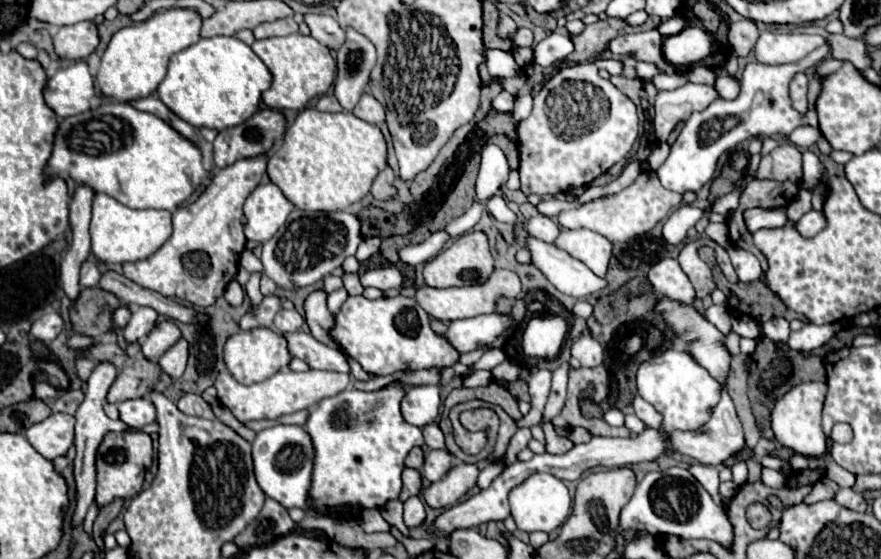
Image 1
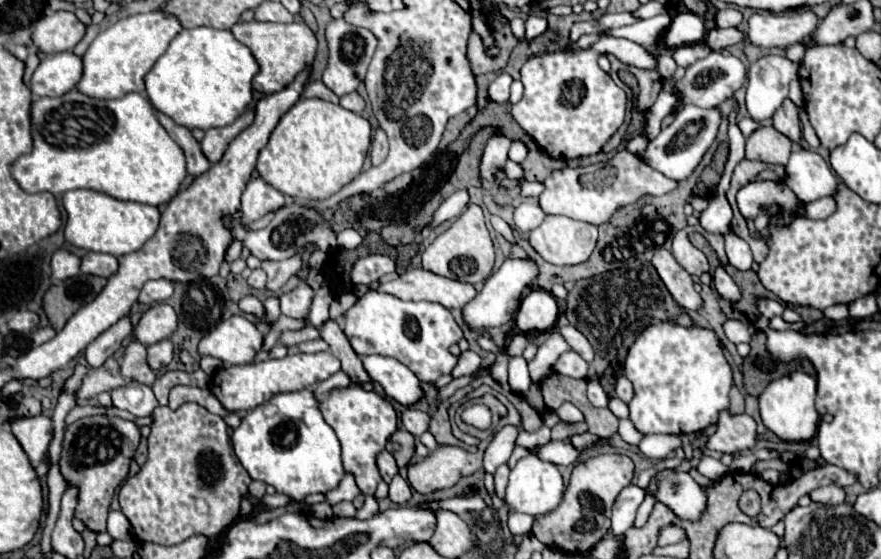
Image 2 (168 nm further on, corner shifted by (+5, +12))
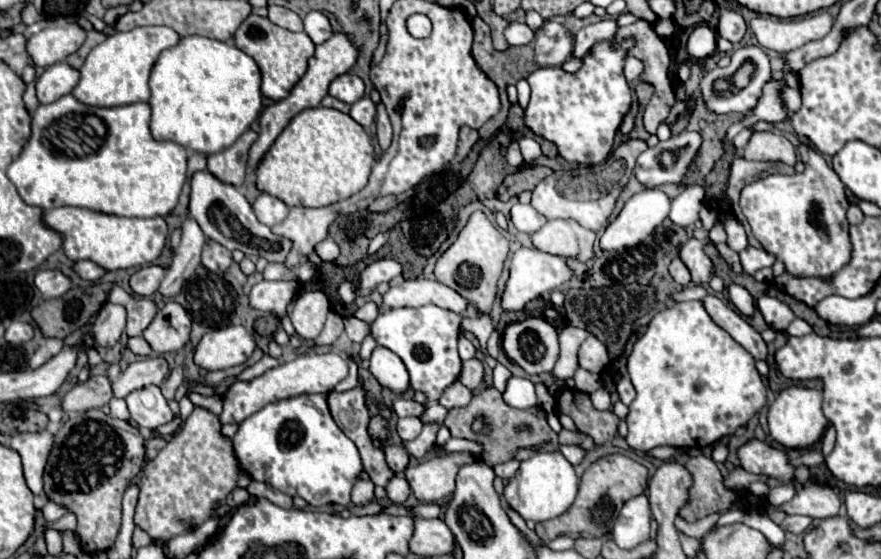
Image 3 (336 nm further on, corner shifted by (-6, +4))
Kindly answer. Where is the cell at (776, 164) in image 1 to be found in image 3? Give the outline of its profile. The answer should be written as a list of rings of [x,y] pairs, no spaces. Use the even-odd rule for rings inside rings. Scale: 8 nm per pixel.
[[[754,132],[750,144],[744,148],[746,160],[764,160],[764,162],[784,162],[796,164],[796,148],[782,134],[774,132]]]

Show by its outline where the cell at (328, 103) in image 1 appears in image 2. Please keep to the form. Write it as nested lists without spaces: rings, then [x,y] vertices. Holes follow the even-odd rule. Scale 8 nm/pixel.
[[[311,82],[311,84],[305,88],[303,96],[305,96],[305,98],[321,98],[321,100],[339,104],[339,96],[335,96],[323,82]]]

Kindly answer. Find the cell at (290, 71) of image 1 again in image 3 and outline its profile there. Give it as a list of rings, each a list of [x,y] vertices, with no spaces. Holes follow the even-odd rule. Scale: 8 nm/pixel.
[[[250,14],[234,34],[236,46],[252,56],[262,72],[262,94],[270,100],[282,100],[290,94],[294,84],[304,76],[308,70],[308,60],[314,56],[314,42],[306,32],[290,32],[276,24],[272,24],[268,18],[260,18],[256,14]]]

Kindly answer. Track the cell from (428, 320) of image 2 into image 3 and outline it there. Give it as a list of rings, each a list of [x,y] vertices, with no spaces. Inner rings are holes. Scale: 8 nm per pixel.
[[[422,306],[422,308],[390,308],[370,324],[370,334],[378,346],[384,346],[400,356],[406,364],[412,380],[412,390],[422,390],[428,394],[426,412],[422,422],[438,422],[442,424],[448,414],[446,408],[434,408],[434,402],[440,398],[444,388],[448,388],[454,380],[458,380],[462,360],[458,356],[458,336],[460,336],[462,316],[438,306]],[[386,334],[402,334],[402,336],[386,336]]]

